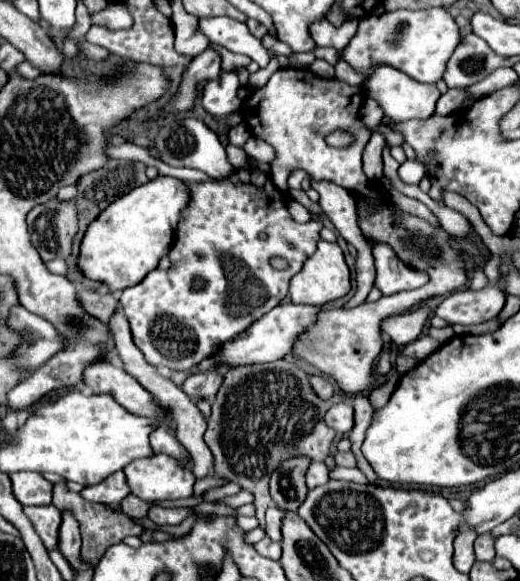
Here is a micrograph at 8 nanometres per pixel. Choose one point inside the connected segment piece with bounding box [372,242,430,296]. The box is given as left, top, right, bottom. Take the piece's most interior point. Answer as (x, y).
(392, 276)

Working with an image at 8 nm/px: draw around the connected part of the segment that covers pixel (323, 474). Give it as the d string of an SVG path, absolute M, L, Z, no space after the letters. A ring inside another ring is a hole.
M312 462L310 468L308 468L308 474L306 474L306 484L308 488L316 488L320 484L326 484L330 480L330 470L324 462Z

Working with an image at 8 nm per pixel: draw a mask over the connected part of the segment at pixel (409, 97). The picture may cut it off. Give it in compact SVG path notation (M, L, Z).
M380 66L372 78L364 84L364 92L366 96L372 96L380 108L384 110L384 114L396 122L406 122L406 120L426 120L434 114L436 108L436 100L440 96L438 88L434 84L422 84L412 80L410 76L404 76L404 72L396 70L396 68L388 68L388 66Z

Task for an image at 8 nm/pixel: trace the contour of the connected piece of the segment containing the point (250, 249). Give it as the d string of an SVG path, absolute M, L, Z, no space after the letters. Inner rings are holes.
M248 160L248 166L236 168L236 170L234 170L232 174L228 174L226 178L210 180L210 182L190 182L190 184L186 184L186 186L188 186L190 200L188 200L186 208L184 208L182 214L180 214L178 228L176 228L176 242L172 244L172 248L170 248L170 252L168 252L172 266L170 266L168 270L156 268L156 270L148 272L142 282L138 282L136 286L130 286L130 288L122 290L122 296L120 296L120 304L122 304L124 314L126 314L126 318L128 318L128 322L130 322L130 328L132 328L134 344L142 350L142 354L146 356L146 360L148 360L150 364L154 364L154 366L158 366L158 368L170 368L170 370L190 370L194 364L198 364L198 362L206 360L208 356L212 356L212 354L216 352L216 346L220 346L220 344L226 342L226 340L236 338L240 332L244 332L244 328L248 328L252 322L256 322L256 320L262 318L266 312L270 312L274 306L278 306L278 304L286 298L286 294L288 294L288 282L290 282L290 278L292 278L294 274L298 274L300 268L302 268L302 264L304 264L304 260L308 260L308 258L316 252L316 246L318 246L318 242L320 242L320 230L324 228L324 224L318 222L318 220L312 220L312 222L306 222L306 224L298 224L298 222L290 216L290 212L288 212L288 206L286 206L288 200L286 200L286 196L272 184L270 174L264 172L264 170L260 170L258 166L250 164L250 160ZM276 256L280 256L280 258L284 258L284 260L288 262L288 268L286 268L286 270L276 270L276 268L270 264L270 260L276 258ZM194 276L200 276L200 278L206 280L204 290L200 290L200 292L192 292L192 290L190 290L190 280L192 280Z

